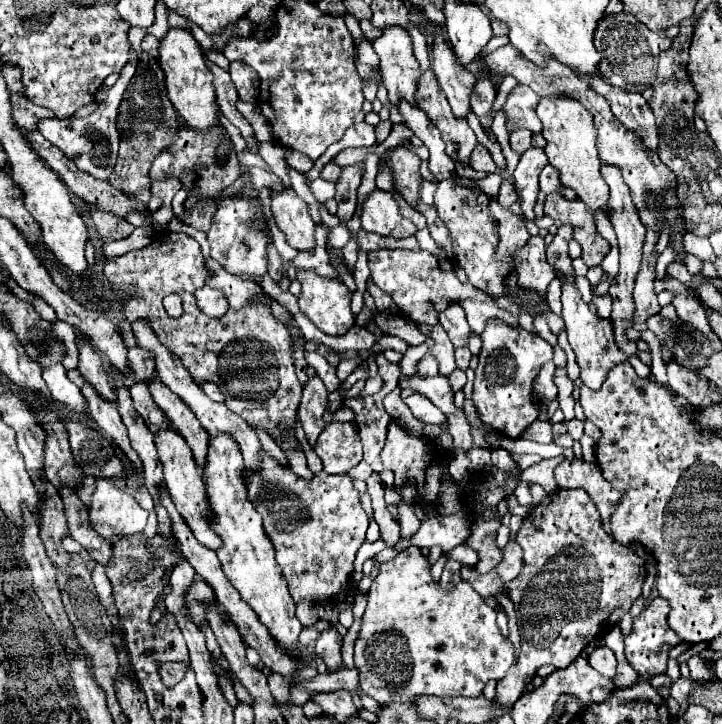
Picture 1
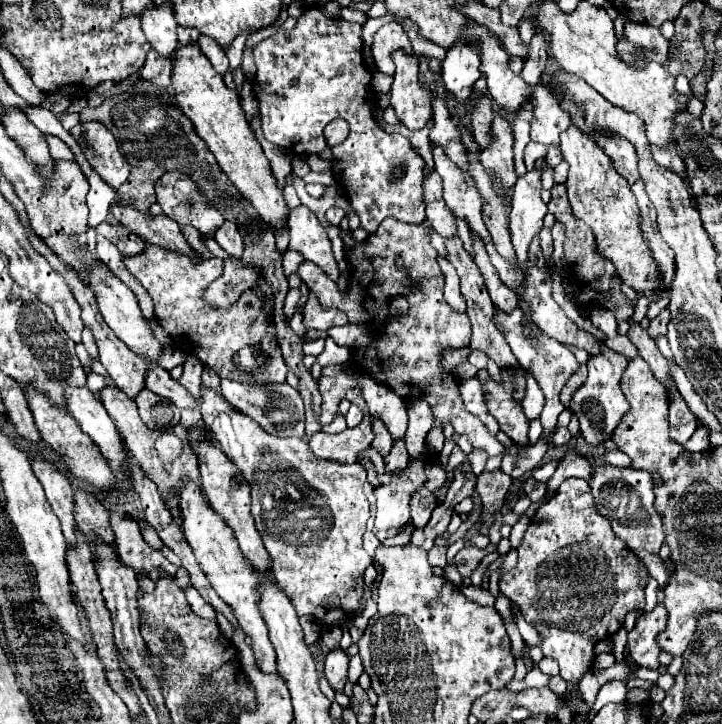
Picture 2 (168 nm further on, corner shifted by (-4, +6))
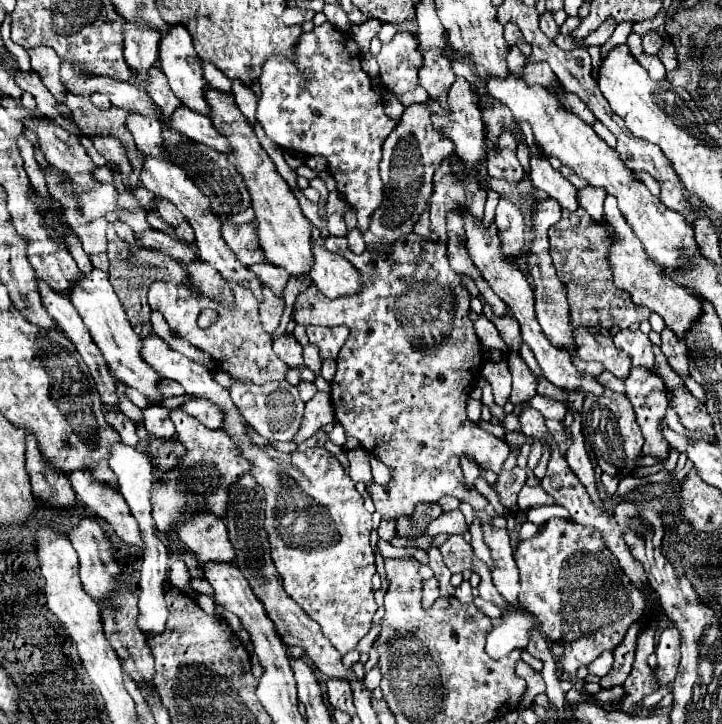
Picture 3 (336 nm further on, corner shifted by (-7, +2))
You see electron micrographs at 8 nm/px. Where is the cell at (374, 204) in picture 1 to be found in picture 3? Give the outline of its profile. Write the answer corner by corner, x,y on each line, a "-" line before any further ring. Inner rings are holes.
330,22
316,26
312,32
300,36
294,46
294,60
290,58
268,58
262,66
260,74
262,94
258,100
256,120
262,124
268,138
284,148
298,154
322,154
328,158
328,168
336,180
338,192
346,198
346,202
356,210
358,230
364,234
366,226
370,226
370,214
378,210
384,198
384,186
378,174
378,162
382,154
382,144
386,136
398,124
396,120
384,114
384,106
380,96
372,90
370,76
360,66
360,48
358,44
344,32
332,28

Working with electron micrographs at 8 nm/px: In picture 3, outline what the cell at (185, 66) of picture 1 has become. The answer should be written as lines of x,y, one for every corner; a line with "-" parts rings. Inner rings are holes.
206,88
206,102
210,102
210,120
212,126
230,142
230,158
236,170
242,174
246,188
252,198
252,210
258,222
260,246
266,254
266,260
278,266
284,266
292,276
304,276
312,268
312,246
310,246
310,220
304,218
296,196
292,194
286,180
276,172
274,162
260,146
250,122
238,110
234,94

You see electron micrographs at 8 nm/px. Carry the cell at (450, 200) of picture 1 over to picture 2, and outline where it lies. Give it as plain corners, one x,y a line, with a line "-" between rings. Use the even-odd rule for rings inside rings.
473,234
473,240
475,240
475,264
479,266
479,270
483,274
487,292
489,292
493,304
509,314
511,310
517,308
517,296
513,290
507,290
507,286
503,286
503,282
499,282
499,276
495,274
495,268
491,266
491,262
487,262
487,254
483,254
483,246
479,246
479,238
475,238
475,234

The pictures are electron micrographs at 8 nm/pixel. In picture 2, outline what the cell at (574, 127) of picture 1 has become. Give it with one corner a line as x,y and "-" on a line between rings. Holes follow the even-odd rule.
575,126
561,134
561,152
563,160
569,164
567,192
573,216
583,220
593,230
595,250
615,264
621,280
637,294
643,294
651,300
661,300
667,292
667,286
661,280
659,266
653,260
649,246
643,246
641,210
627,180
615,172
609,156

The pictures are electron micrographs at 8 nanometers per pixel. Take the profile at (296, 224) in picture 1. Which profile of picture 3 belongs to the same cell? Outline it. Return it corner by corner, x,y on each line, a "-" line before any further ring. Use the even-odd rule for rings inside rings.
312,240
314,266
310,278
328,298
338,298
344,294
354,294
360,290
360,274
356,268
342,256
330,254
326,248
320,250
316,240

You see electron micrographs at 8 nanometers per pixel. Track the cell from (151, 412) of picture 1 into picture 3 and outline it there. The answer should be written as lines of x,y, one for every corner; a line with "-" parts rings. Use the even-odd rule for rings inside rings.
146,406
142,410
144,416
144,426
150,434
154,436
164,436
170,438
174,436
174,422
170,422
170,410
162,406

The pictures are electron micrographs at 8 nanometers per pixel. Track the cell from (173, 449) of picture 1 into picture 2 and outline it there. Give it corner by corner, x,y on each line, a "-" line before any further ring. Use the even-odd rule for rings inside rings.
187,482
187,486
183,486
181,506
183,506
183,510
181,510
183,534
189,542
189,546
193,548
193,554
195,554
199,568
205,572
207,580
211,582
211,586
215,588
219,598
223,598
223,602
231,606
239,626
251,638
251,648
255,652
255,660
257,660
257,666
261,668
261,672
265,672
265,674
277,672
275,650
273,650
273,644
269,640
267,624
259,612
261,594
257,590
257,584
261,580
255,576
255,572
251,570
251,566
247,564
243,554
239,554
239,546
235,542
235,536
231,534
231,528
223,526
223,518
219,518
219,514
215,514
215,510
211,510
207,506
205,496
199,490
199,486
191,486
191,482

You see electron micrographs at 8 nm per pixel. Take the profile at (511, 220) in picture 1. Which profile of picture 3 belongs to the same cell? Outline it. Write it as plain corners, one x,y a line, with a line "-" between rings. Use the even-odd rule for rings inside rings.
592,326
574,328
574,344
576,344
574,354
580,360
598,360
614,376
618,376
622,380
628,376
628,372
632,368
630,356
614,346
608,330
592,328

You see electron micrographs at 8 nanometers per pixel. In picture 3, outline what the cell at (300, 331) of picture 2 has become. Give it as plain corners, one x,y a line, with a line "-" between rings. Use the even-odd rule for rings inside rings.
310,342
304,346
304,364
306,364
306,368
314,370
316,376
320,374
322,362
320,362
320,358
318,358
318,346
310,346

